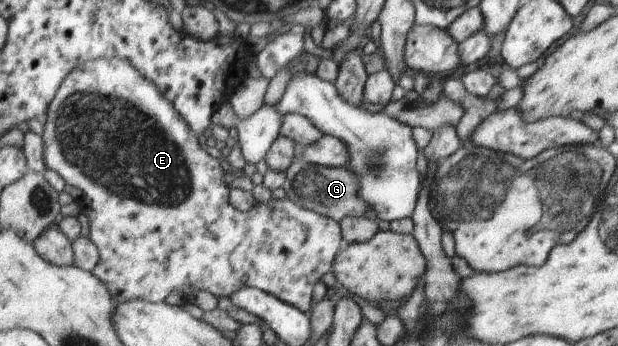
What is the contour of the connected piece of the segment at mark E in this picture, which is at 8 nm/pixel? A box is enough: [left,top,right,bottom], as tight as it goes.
[40,57,341,312]

